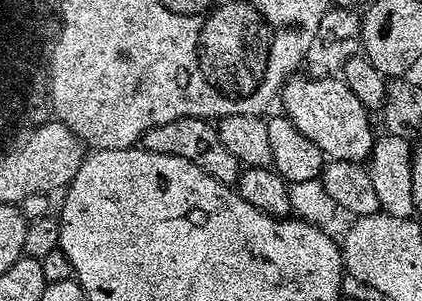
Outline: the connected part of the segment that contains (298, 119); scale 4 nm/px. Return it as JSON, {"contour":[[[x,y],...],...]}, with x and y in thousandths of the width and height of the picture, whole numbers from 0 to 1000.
{"contour":[[[713,256],[687,259],[664,306],[661,352],[675,362],[668,365],[673,389],[685,392],[690,412],[699,412],[699,425],[709,425],[709,439],[718,439],[718,452],[727,452],[727,465],[737,465],[737,478],[756,488],[770,508],[773,528],[791,538],[863,542],[874,525],[889,468],[884,419],[874,409],[877,369],[865,362],[865,352],[851,332],[851,319],[841,319],[841,306],[832,306],[832,292],[822,292],[822,279],[806,256]]]}

